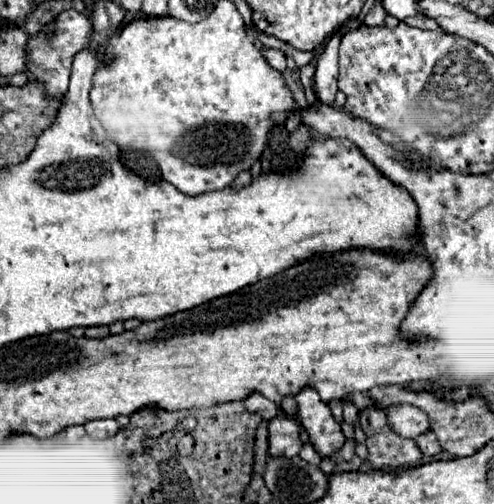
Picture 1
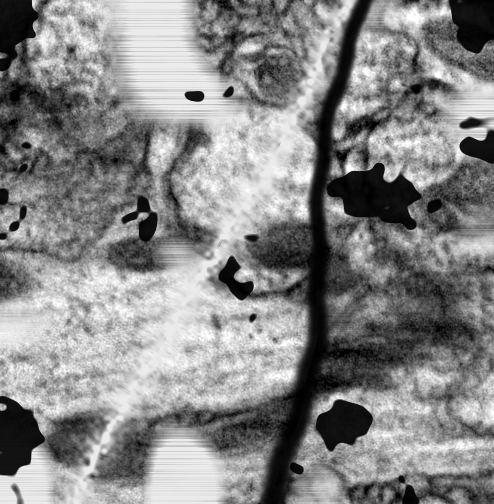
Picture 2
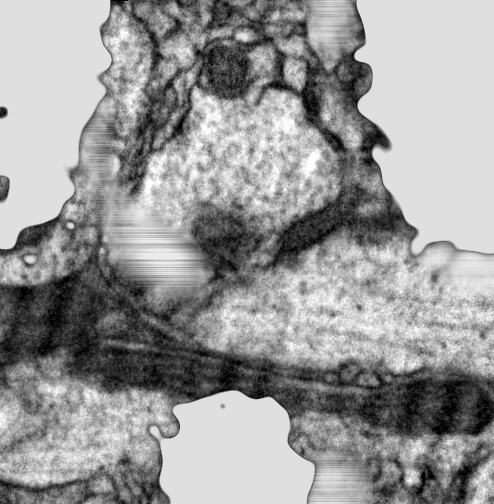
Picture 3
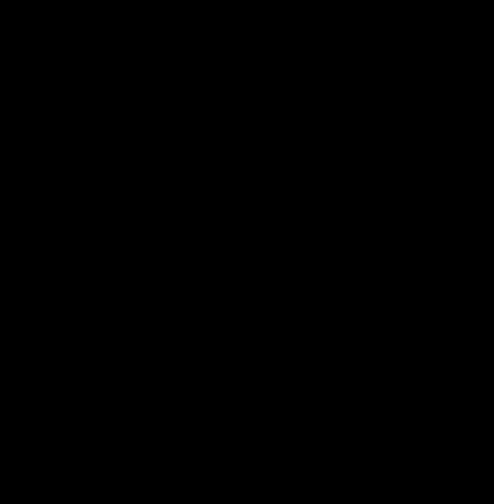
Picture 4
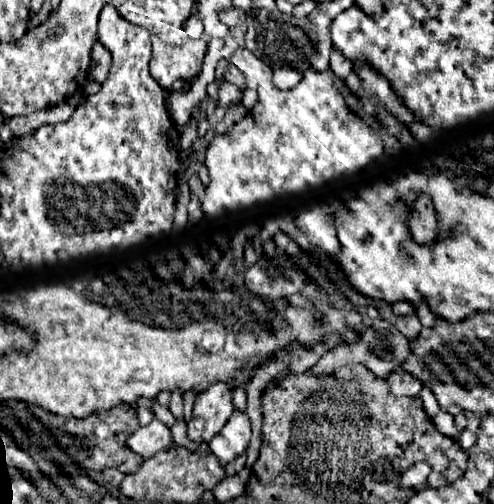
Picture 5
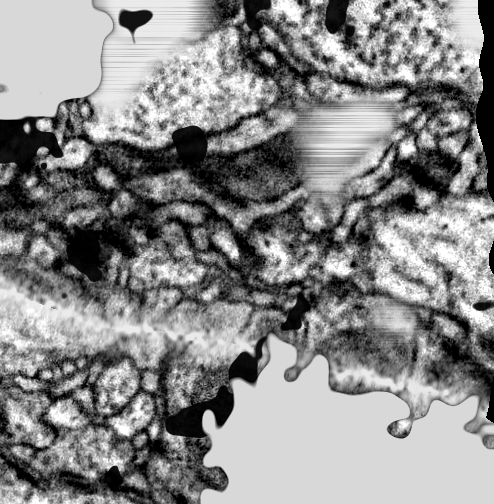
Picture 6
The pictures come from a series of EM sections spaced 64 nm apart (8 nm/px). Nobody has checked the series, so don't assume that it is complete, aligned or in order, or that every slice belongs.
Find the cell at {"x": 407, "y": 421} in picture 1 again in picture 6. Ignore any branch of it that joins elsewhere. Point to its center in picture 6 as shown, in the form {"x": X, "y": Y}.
{"x": 68, "y": 413}

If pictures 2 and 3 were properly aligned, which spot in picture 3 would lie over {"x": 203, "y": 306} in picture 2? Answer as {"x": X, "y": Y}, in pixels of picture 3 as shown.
{"x": 310, "y": 273}

